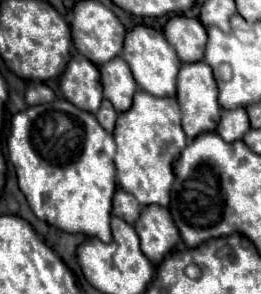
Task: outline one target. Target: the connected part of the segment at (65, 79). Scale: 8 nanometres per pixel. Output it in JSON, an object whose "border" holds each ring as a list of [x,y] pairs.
{"border":[[[79,52],[71,56],[65,72],[61,74],[61,92],[71,102],[77,104],[77,108],[85,108],[87,112],[97,112],[103,94],[101,94],[101,82],[97,66],[81,56]]]}

